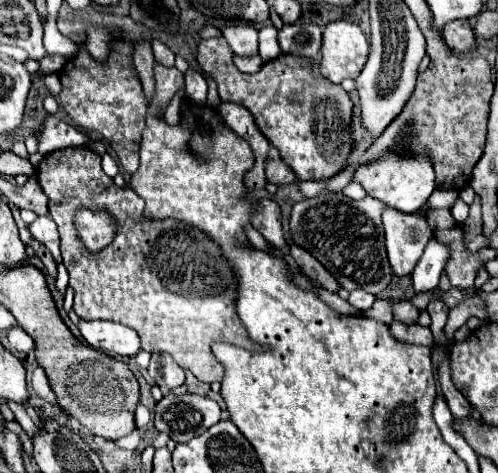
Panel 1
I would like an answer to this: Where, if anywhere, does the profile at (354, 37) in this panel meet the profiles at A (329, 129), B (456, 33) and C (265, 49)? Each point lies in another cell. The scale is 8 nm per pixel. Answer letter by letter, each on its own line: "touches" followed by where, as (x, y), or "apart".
A: touches (329, 80)
B: apart
C: apart

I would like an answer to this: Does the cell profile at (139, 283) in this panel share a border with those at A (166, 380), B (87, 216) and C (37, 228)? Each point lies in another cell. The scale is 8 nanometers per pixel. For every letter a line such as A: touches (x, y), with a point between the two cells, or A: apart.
A: touches (171, 357)
B: touches (78, 231)
C: touches (58, 236)

